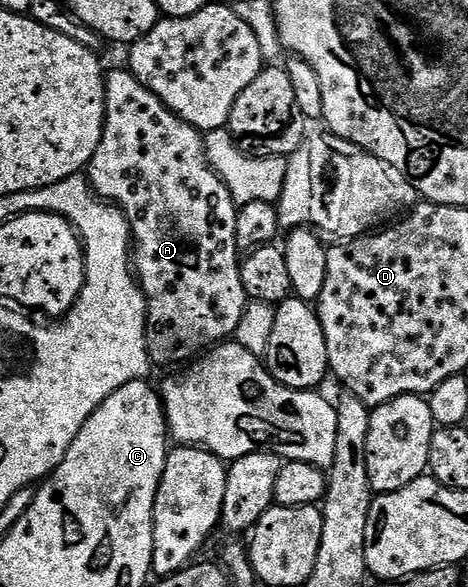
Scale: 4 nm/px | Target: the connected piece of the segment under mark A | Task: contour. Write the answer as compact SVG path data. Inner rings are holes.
M128 70L122 72L110 71L105 78L105 125L103 126L103 138L99 138L99 146L91 158L87 169L89 185L93 191L101 197L120 208L121 213L127 218L129 228L133 232L133 247L131 249L131 263L135 269L138 284L141 285L145 301L147 302L147 350L149 359L154 365L161 368L169 368L172 364L188 365L198 359L206 350L213 348L222 342L228 341L236 333L239 326L239 318L243 318L247 297L243 290L243 278L241 277L241 261L237 246L237 213L239 205L233 200L231 190L225 181L217 175L217 171L209 165L209 159L205 153L205 136L195 126L183 122L143 82L133 77Z

